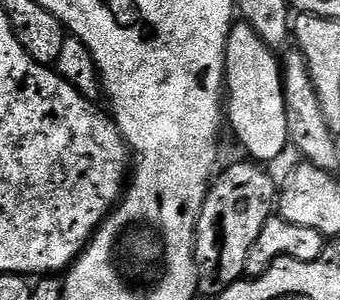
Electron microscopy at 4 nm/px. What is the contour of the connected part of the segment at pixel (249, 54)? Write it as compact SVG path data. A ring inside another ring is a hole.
M238 20L230 28L226 45L226 81L224 83L224 114L228 126L234 129L238 142L247 150L249 157L258 164L269 164L276 160L286 149L290 141L288 132L288 112L284 104L284 88L282 87L282 68L280 58L271 50L260 36L246 22Z

